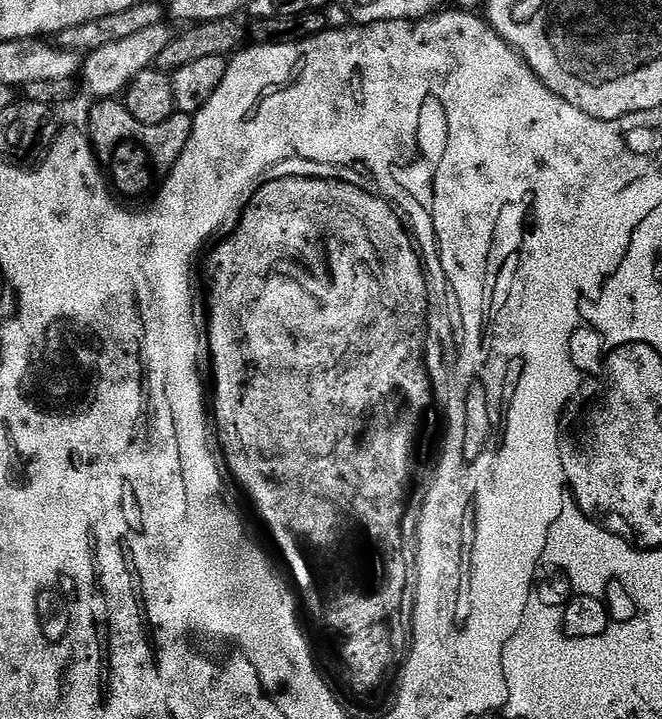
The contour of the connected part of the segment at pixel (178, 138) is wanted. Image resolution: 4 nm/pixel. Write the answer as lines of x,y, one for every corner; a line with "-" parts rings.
108,98
96,102
86,120
86,127
93,135
91,146
97,165
101,169
110,168
108,176
111,181
116,181
115,192
125,197
163,181
190,138
192,121
191,115
175,111
170,118
166,118
166,122
158,126
142,126
128,113
123,103

